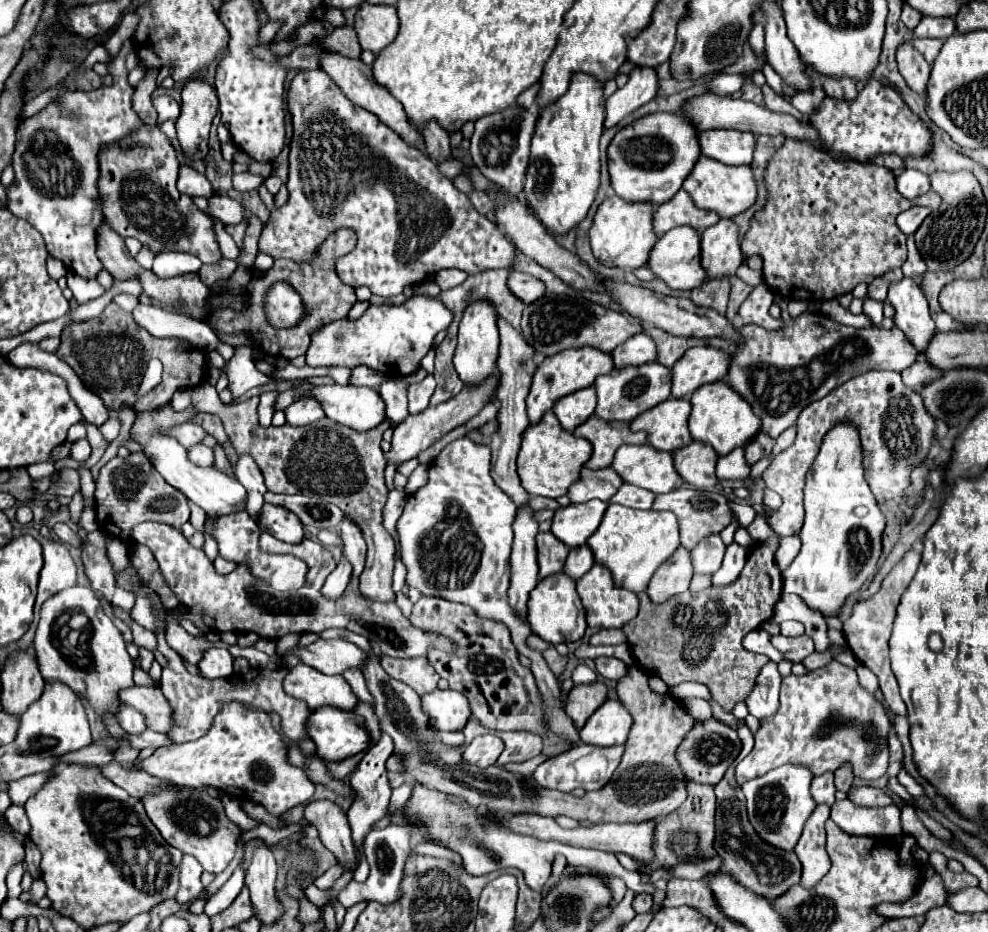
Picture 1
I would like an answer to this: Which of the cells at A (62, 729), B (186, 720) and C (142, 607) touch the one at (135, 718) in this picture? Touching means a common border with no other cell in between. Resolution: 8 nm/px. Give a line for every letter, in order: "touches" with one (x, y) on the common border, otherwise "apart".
A: apart
B: apart
C: apart

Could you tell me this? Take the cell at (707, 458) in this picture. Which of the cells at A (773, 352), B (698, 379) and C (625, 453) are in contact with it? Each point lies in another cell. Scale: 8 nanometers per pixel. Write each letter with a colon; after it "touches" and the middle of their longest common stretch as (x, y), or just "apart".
A: apart
B: apart
C: touches (675, 468)

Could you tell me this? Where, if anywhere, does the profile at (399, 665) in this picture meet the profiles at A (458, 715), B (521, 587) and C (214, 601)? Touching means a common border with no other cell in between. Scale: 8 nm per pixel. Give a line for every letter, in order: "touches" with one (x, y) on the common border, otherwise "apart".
A: touches (430, 691)
B: apart
C: touches (405, 658)

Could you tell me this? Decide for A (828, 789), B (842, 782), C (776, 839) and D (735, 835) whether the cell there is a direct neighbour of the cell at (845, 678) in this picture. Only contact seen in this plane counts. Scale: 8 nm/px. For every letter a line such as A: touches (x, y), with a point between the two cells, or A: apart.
A: touches (823, 773)
B: touches (851, 766)
C: touches (779, 766)
D: touches (742, 760)

